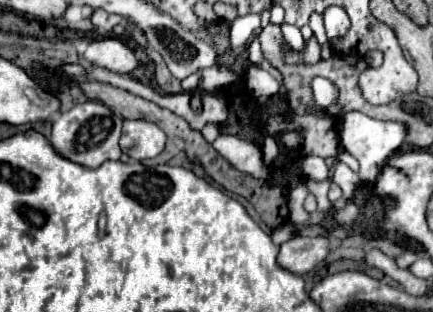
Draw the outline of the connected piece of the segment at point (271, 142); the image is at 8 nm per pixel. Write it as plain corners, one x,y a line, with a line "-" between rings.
266,135
264,137
264,159
266,159
266,163
272,165
278,159
278,155
280,155
280,147
278,147
276,139
272,135

